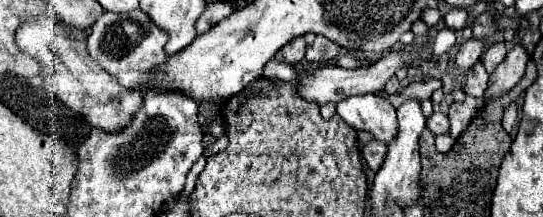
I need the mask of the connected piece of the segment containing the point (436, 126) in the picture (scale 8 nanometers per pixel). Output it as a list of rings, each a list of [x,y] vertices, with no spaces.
[[[433,113],[429,119],[427,119],[427,129],[433,133],[433,135],[441,135],[441,133],[449,133],[449,119],[445,113]]]

